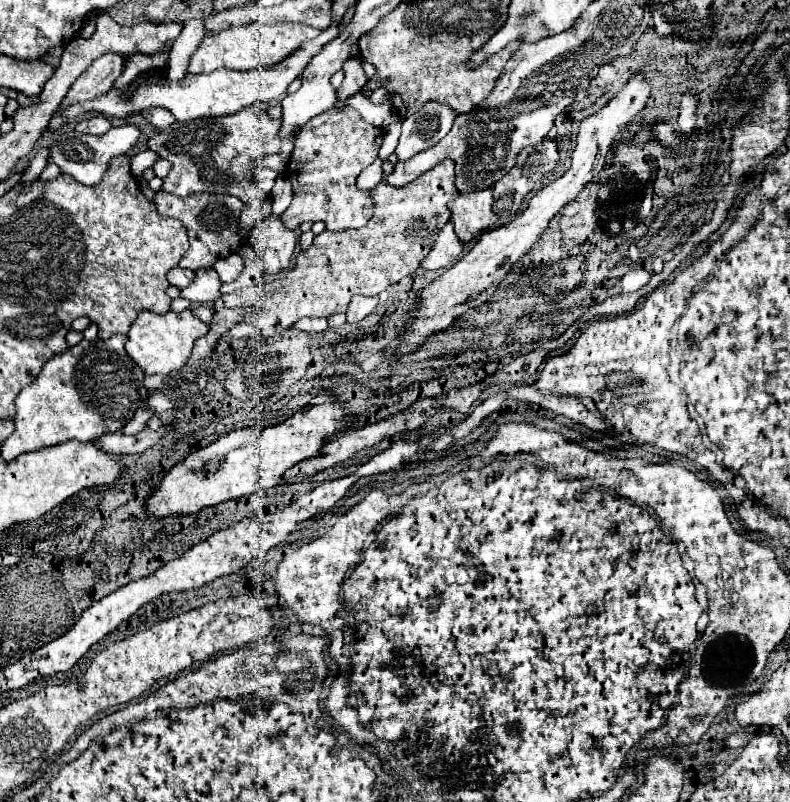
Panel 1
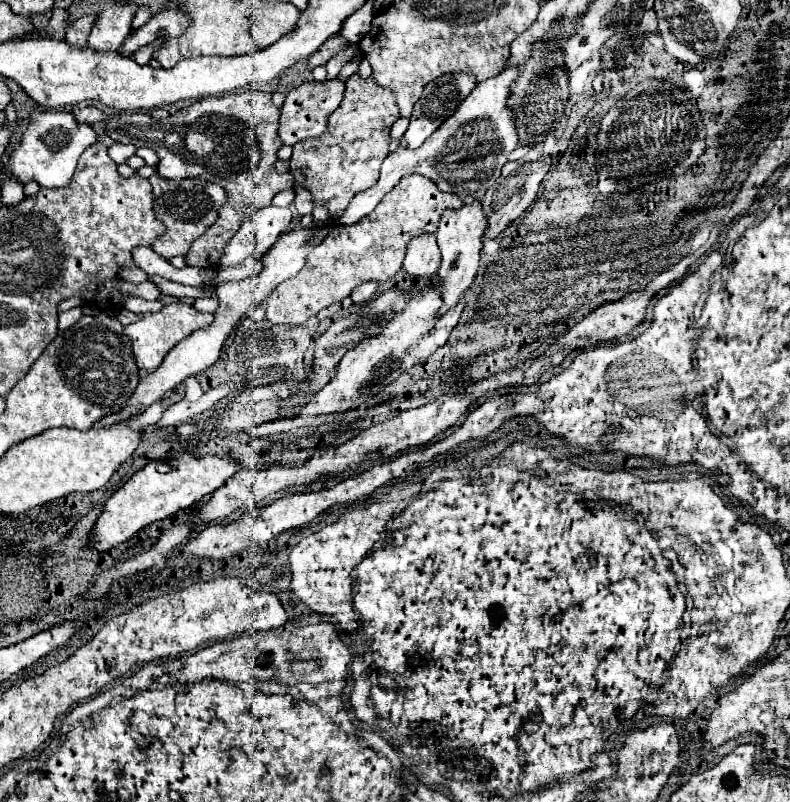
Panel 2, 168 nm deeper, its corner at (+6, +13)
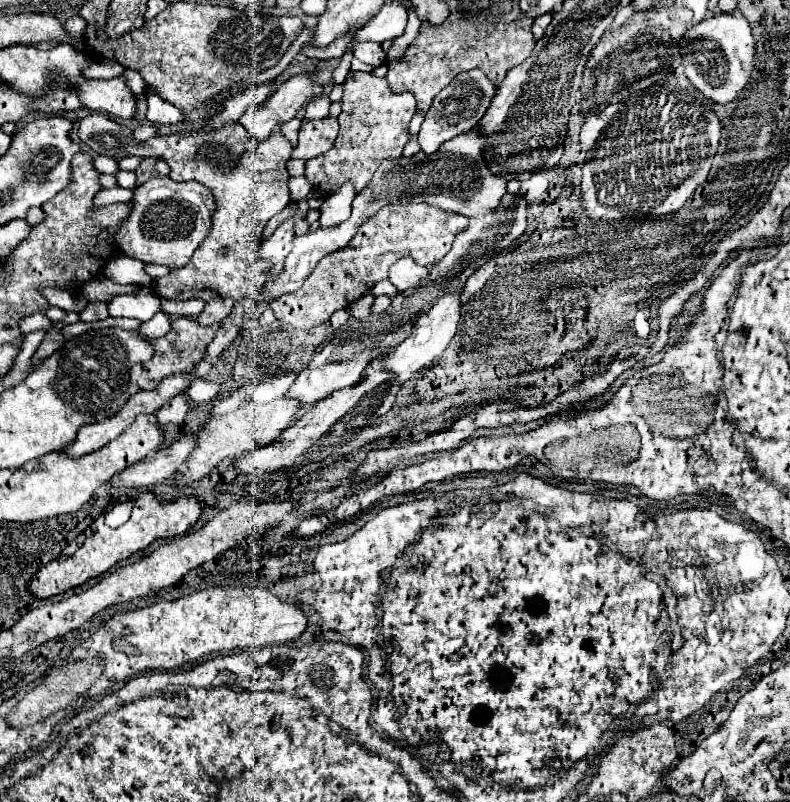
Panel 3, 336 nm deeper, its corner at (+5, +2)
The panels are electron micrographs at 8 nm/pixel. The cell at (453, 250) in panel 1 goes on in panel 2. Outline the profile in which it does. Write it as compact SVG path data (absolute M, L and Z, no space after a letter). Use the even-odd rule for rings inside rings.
M436 235L414 237L406 247L406 257L402 269L416 279L430 279L440 265L440 249L436 245Z

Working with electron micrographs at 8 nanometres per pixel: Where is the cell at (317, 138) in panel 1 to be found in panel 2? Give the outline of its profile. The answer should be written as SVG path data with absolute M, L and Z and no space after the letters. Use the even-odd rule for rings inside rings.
M350 77L346 95L336 113L332 113L328 129L316 139L294 145L290 167L296 185L304 185L316 197L316 205L328 205L332 217L340 215L358 191L378 181L380 165L390 153L390 127L398 117L400 109L394 93L388 93L376 81Z

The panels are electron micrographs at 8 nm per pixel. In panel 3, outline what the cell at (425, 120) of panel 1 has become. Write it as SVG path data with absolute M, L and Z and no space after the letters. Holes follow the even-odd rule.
M469 70L457 78L453 78L453 82L449 86L445 86L433 100L429 112L425 114L425 120L421 124L421 132L419 132L419 146L425 154L433 154L439 150L439 146L445 140L451 140L459 134L465 134L469 130L473 130L481 116L485 114L487 106L491 104L491 98L495 96L495 86L489 82L489 78L481 72L481 70Z

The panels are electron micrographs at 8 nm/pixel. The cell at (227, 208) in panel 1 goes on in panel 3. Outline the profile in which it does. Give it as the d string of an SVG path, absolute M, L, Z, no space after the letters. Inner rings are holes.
M157 176L135 188L133 202L133 212L117 234L121 252L147 264L185 266L211 228L215 200L209 188L197 182L175 182L169 176Z

